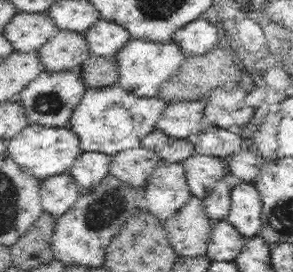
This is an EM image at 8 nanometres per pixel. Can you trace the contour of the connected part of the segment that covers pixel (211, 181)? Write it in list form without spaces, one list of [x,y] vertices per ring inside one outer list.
[[[193,153],[181,163],[192,194],[202,200],[226,176],[220,157]]]

